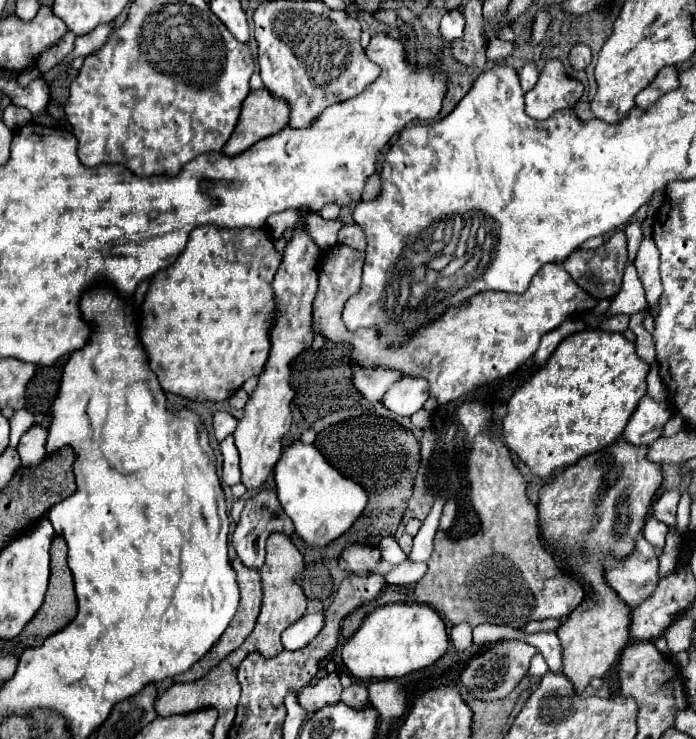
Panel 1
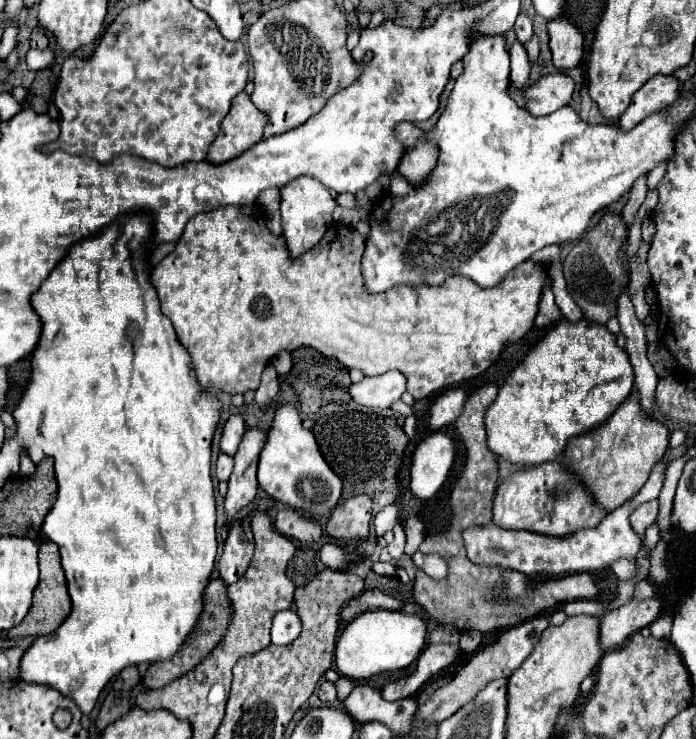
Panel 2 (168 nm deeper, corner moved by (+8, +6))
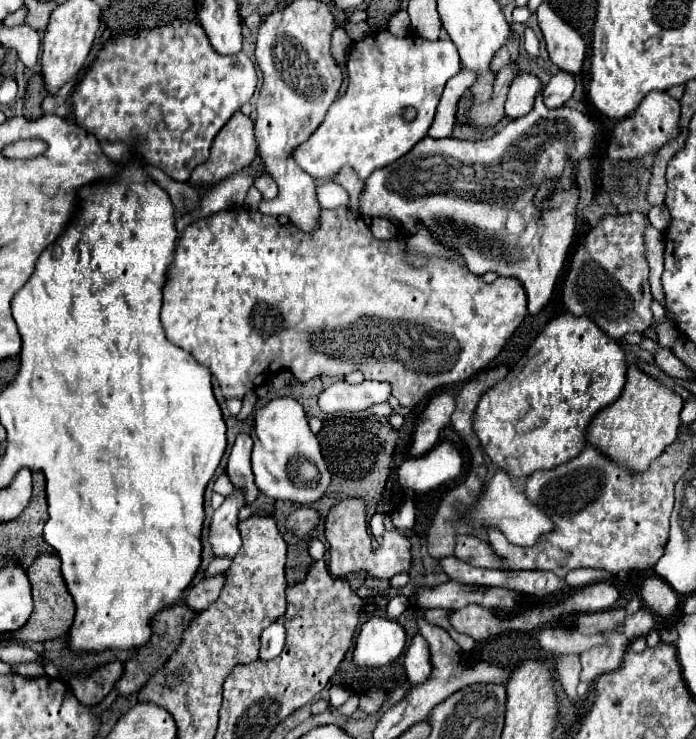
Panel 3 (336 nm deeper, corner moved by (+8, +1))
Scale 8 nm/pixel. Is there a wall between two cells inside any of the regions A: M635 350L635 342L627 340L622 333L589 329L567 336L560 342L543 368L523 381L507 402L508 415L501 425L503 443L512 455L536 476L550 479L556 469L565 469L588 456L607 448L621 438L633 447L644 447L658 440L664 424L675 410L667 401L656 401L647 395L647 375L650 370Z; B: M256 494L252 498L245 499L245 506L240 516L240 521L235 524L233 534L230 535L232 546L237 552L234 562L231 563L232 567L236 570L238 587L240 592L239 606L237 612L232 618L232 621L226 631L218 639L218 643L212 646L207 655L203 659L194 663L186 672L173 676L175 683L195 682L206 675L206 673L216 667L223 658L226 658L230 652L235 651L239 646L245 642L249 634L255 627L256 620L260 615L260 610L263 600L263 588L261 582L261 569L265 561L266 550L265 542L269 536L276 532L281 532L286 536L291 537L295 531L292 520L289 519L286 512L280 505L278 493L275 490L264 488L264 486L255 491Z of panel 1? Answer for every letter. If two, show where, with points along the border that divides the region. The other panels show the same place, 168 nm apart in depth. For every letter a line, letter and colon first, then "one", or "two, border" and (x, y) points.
A: two, border (646, 395), (635, 407), (621, 432), (621, 436)
B: two, border (237, 554), (245, 565), (260, 569)

